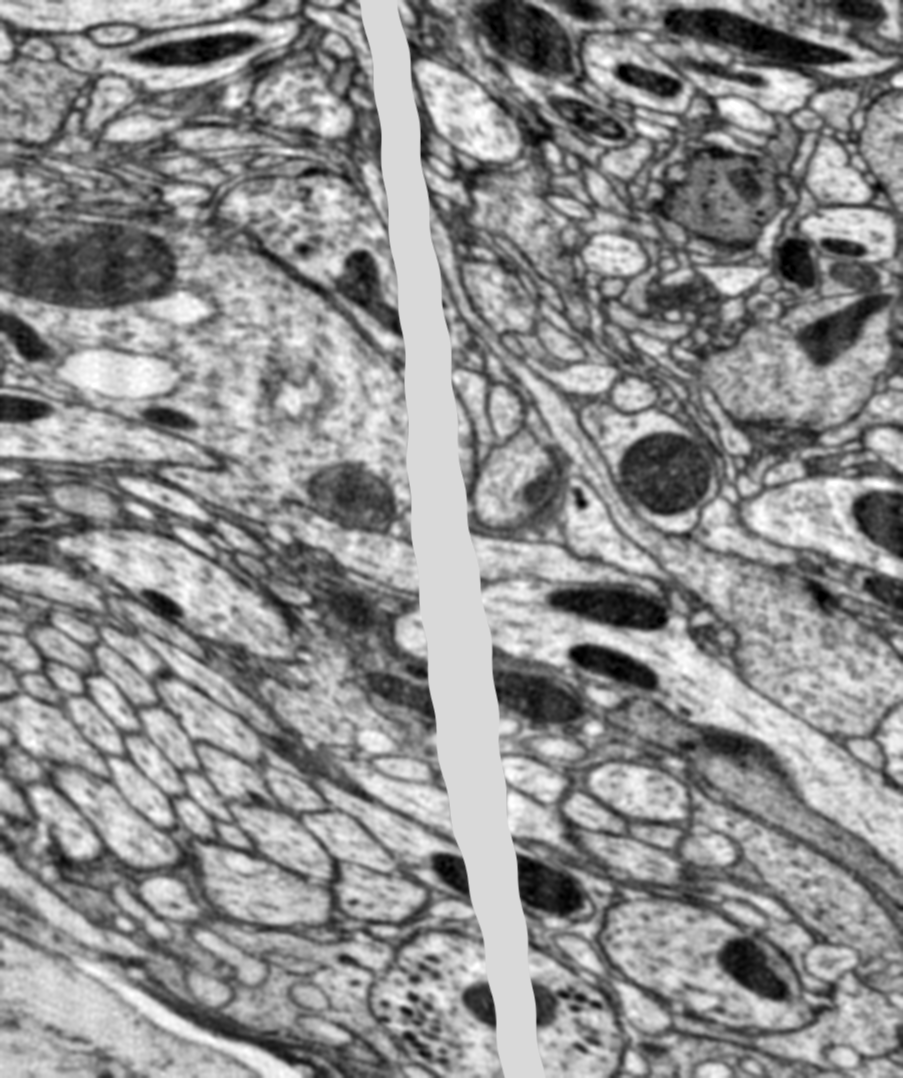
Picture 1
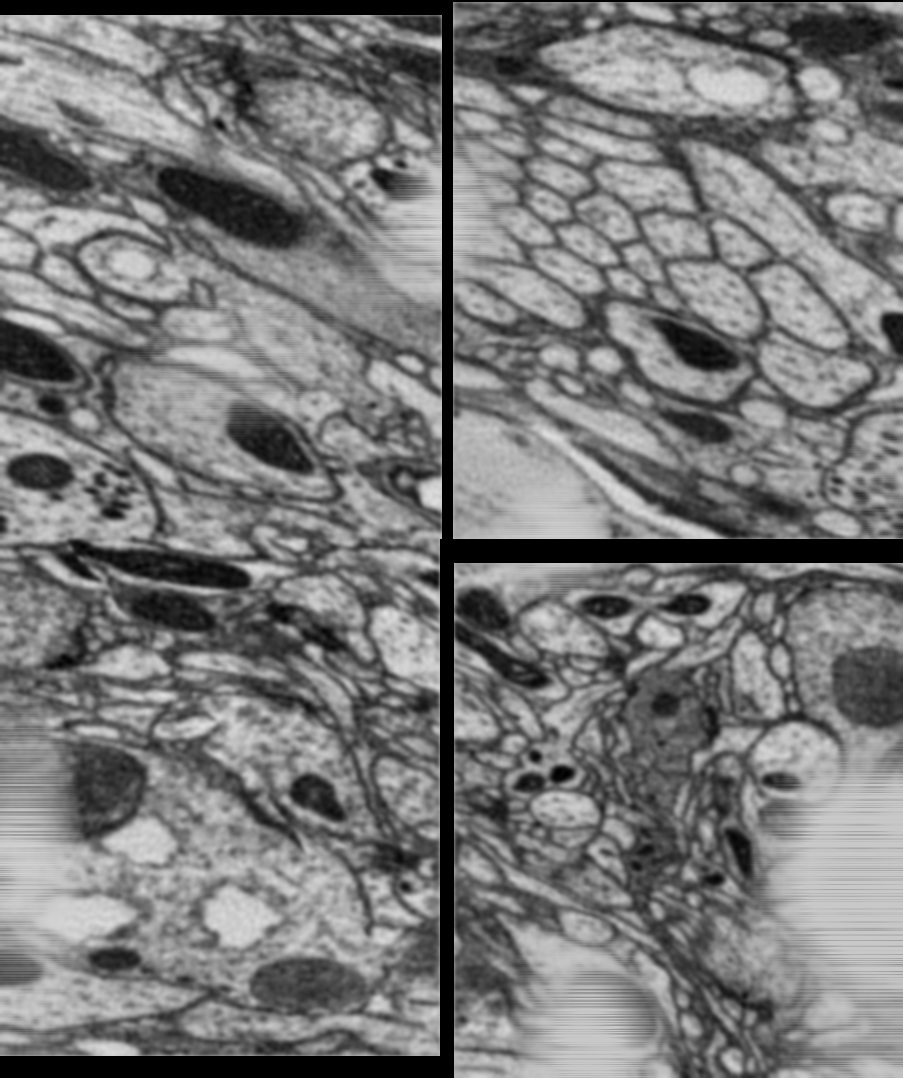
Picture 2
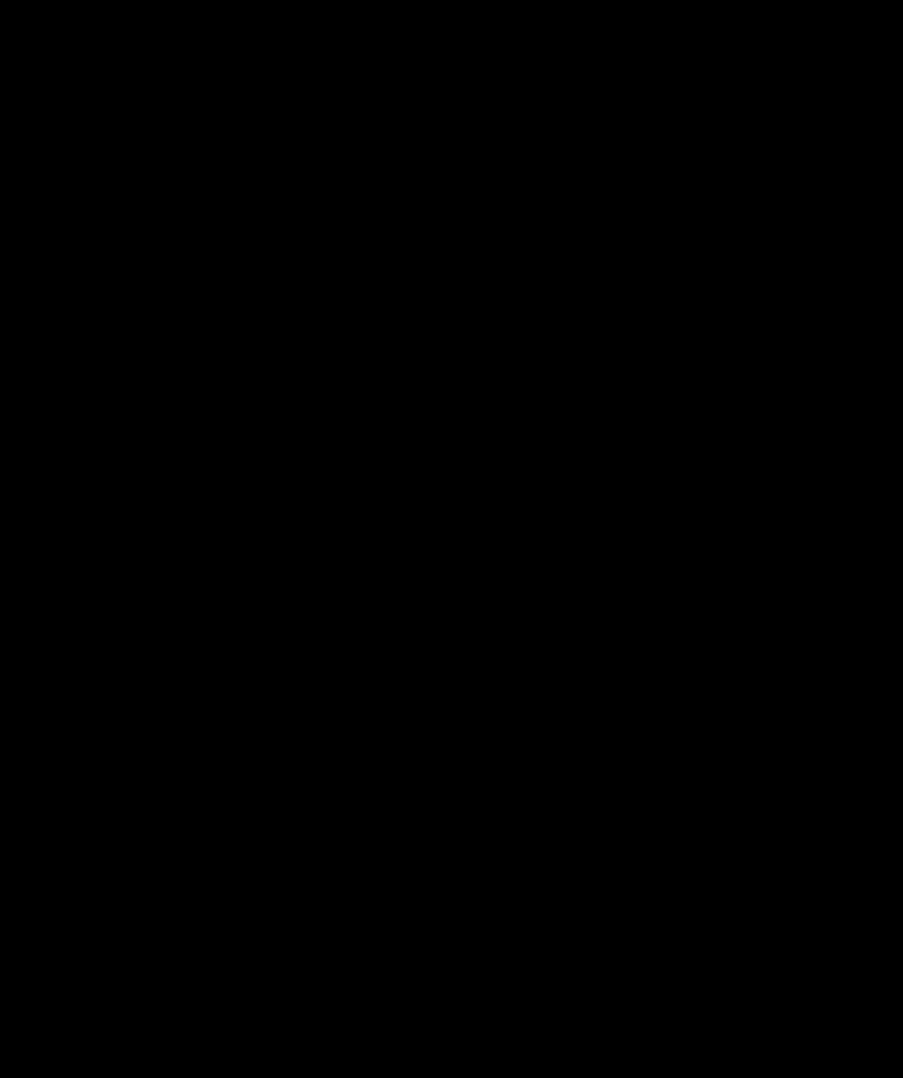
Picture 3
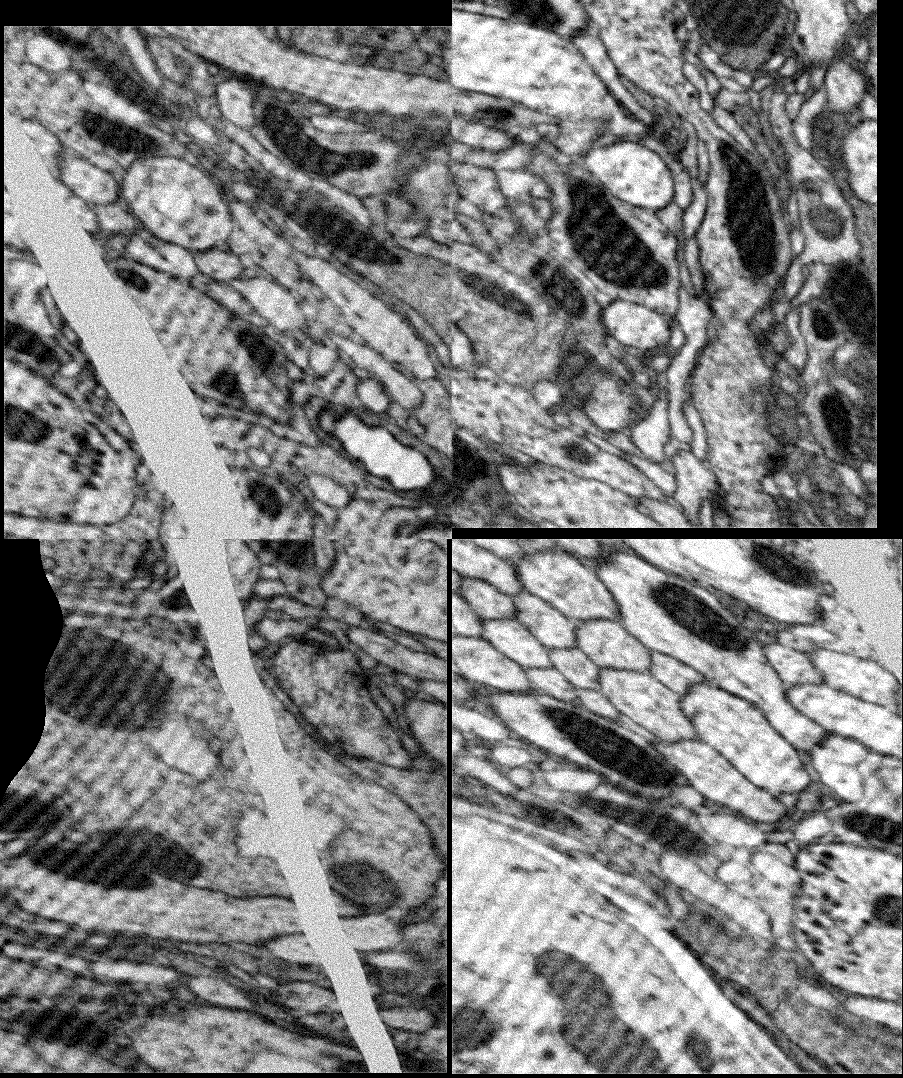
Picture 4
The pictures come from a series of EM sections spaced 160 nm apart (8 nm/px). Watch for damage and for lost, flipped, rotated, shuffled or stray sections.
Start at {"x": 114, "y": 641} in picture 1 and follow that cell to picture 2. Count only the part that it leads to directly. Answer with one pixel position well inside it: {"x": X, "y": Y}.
{"x": 548, "y": 144}

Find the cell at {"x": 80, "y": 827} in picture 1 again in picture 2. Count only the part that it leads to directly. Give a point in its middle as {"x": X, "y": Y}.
{"x": 478, "y": 302}

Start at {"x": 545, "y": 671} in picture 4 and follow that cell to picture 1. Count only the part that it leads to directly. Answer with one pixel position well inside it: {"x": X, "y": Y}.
{"x": 191, "y": 815}

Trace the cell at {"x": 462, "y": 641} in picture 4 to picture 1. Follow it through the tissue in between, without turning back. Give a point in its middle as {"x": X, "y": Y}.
{"x": 140, "y": 791}

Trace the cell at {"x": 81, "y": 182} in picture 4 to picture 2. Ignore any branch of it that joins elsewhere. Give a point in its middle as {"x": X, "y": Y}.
{"x": 52, "y": 267}

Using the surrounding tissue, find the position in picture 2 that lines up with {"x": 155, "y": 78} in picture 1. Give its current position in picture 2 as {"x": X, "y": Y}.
{"x": 129, "y": 582}

